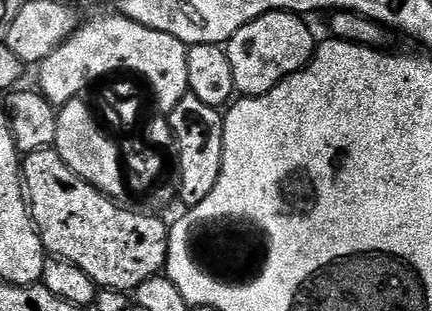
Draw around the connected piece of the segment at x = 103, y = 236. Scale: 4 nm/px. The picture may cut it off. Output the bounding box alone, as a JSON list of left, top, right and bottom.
[21,147,169,291]

